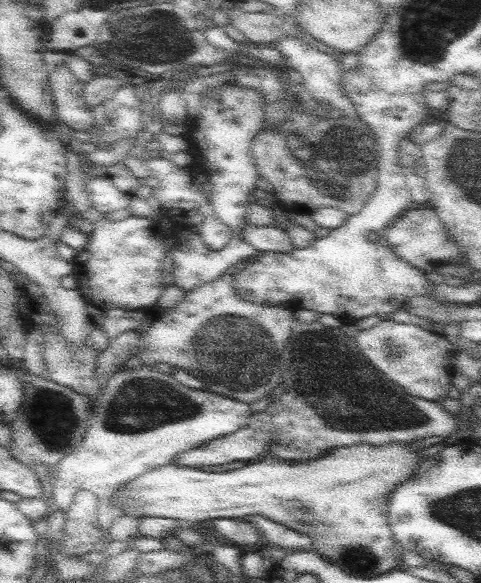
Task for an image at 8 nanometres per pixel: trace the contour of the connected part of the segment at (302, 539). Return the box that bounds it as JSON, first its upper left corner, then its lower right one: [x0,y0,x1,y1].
[246,517,312,553]

